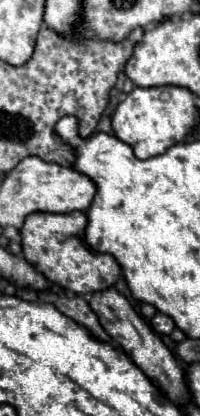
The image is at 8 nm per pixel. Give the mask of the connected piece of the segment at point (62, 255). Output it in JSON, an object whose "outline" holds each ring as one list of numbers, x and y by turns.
{"outline":[[82,211,72,213,30,213,20,229,22,251,28,263,34,265,50,283,56,283,62,289,70,289,78,295,94,293,108,289,116,283,120,265,112,259,110,253,94,253,84,245,84,229,88,217]]}

